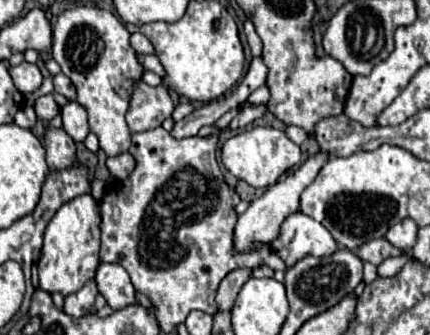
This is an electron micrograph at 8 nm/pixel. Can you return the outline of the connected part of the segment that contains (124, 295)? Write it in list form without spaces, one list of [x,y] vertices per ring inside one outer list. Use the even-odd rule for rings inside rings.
[[[99,263],[95,273],[95,283],[99,293],[107,299],[111,309],[123,309],[127,305],[137,305],[135,289],[127,271],[121,265]]]

